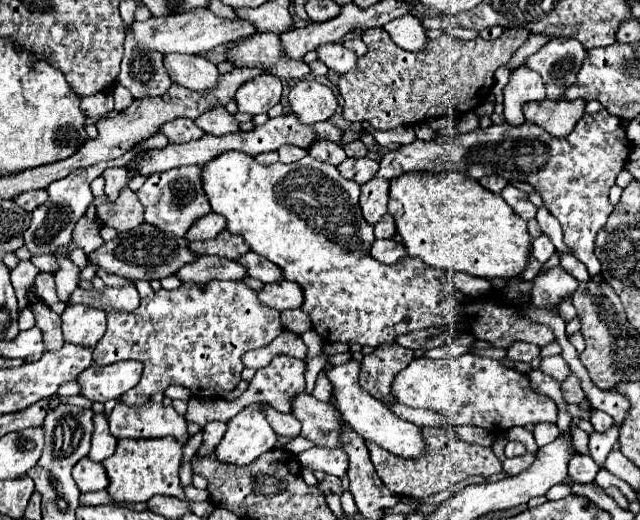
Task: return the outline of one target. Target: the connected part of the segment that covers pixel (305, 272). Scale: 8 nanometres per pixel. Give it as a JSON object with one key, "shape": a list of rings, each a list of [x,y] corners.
{"shape":[[[227,151],[217,159],[211,159],[211,163],[203,165],[203,189],[211,203],[211,209],[227,219],[227,229],[231,233],[243,235],[245,243],[255,253],[263,255],[283,269],[287,281],[295,281],[303,287],[305,301],[301,309],[309,313],[313,329],[325,341],[355,341],[359,345],[371,347],[377,347],[379,343],[395,343],[395,337],[411,333],[415,329],[443,327],[451,323],[453,299],[459,305],[465,305],[463,321],[467,331],[475,339],[491,343],[491,347],[495,349],[509,349],[509,345],[515,341],[533,343],[537,347],[545,347],[547,343],[555,341],[553,329],[529,319],[525,313],[525,305],[503,299],[493,303],[493,293],[485,297],[467,297],[449,281],[449,277],[441,269],[427,267],[419,257],[407,255],[395,265],[383,265],[375,261],[365,247],[365,244],[372,244],[376,238],[374,227],[361,215],[359,185],[343,179],[337,167],[319,163],[317,159],[311,159],[311,155],[305,155],[291,165],[273,163],[269,167],[263,167],[249,155]]]}

